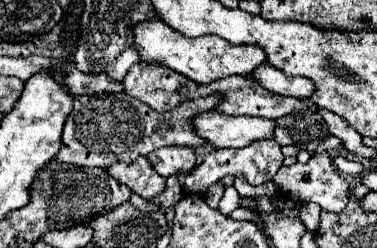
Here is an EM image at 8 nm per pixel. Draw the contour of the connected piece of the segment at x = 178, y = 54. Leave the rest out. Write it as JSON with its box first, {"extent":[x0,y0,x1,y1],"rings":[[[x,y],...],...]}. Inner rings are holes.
{"extent":[134,17,266,83],"rings":[[[158,17],[150,19],[148,23],[140,23],[140,27],[136,27],[134,47],[140,53],[142,63],[166,65],[196,83],[210,83],[216,79],[230,77],[230,75],[250,75],[256,67],[266,63],[266,53],[262,47],[232,45],[226,39],[216,37],[216,35],[202,35],[202,37],[190,39],[190,37],[174,31],[172,27],[168,27]]]}

